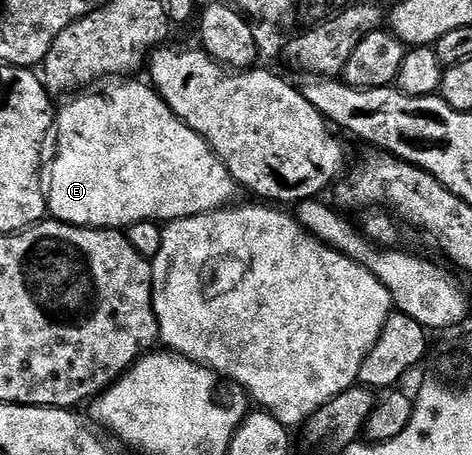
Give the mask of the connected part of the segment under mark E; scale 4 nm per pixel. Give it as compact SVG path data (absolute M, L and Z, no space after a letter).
M108 79L99 87L91 91L84 91L79 94L69 105L59 106L54 117L54 141L56 137L56 158L52 161L52 174L46 177L46 196L48 199L48 213L57 221L64 221L67 225L81 225L87 229L119 229L127 230L129 225L142 223L143 221L154 221L157 223L167 223L177 221L183 217L193 217L203 213L214 213L223 210L233 204L232 196L238 193L238 186L235 179L230 175L230 171L224 166L219 155L212 150L188 124L165 103L156 92L155 88L147 80L140 79Z

